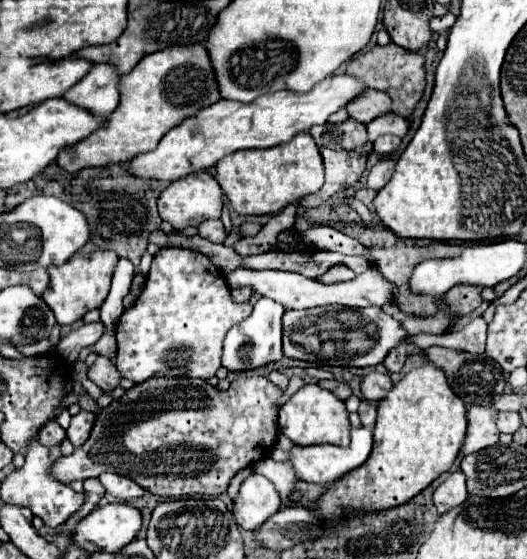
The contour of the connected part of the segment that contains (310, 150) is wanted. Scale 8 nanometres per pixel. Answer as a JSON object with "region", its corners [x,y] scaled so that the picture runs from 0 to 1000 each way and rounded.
{"region":[[[569,236],[550,254],[520,265],[452,268],[425,279],[410,293],[410,318],[452,383],[524,383],[615,329],[615,290],[596,247]]]}

